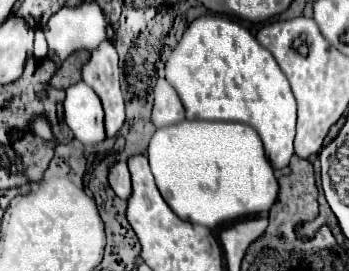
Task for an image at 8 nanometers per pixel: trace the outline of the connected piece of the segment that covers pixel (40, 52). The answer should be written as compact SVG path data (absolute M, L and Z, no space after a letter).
M36 28L33 56L37 60L41 60L46 57L47 51L48 51L48 46L45 40L45 36L43 34L43 31L41 28Z

